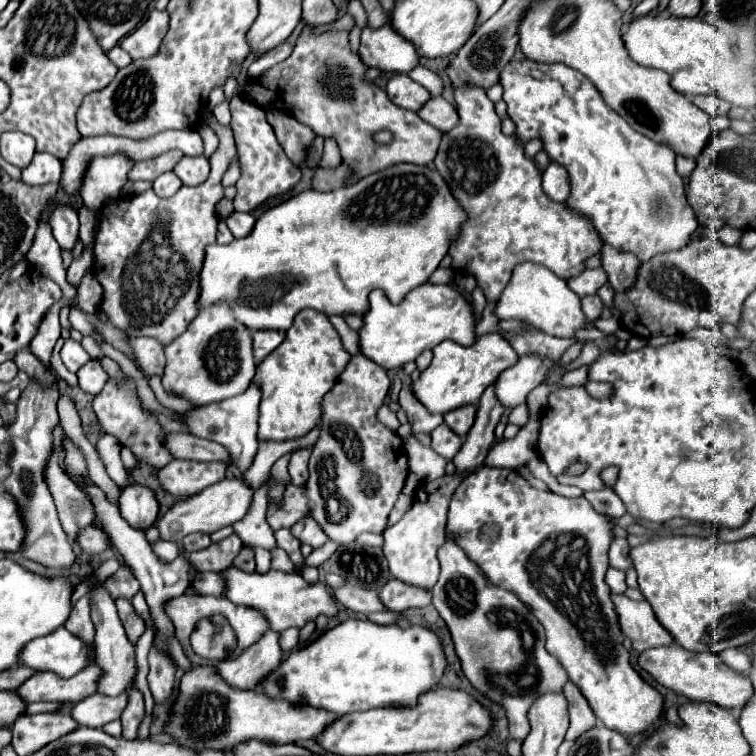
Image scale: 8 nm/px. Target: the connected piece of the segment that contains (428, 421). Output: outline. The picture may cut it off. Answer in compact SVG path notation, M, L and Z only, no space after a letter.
M409 386L401 390L399 406L405 410L413 434L431 434L443 422L441 414L431 414L425 406L419 404L419 400L413 396Z

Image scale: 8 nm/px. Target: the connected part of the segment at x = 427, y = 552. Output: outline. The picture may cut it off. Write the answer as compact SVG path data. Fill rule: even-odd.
M453 474L453 476L443 476L439 480L427 480L419 486L415 504L413 508L393 526L385 530L385 558L389 560L391 574L397 580L403 580L405 584L431 590L439 578L439 560L437 560L437 548L443 544L445 536L445 526L447 526L447 510L451 496L459 482L467 476L465 474Z

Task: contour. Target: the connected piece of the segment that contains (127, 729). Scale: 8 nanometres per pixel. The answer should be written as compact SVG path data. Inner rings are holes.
M131 688L131 696L129 696L129 704L125 708L125 712L121 714L121 722L123 722L123 738L133 740L137 738L137 730L141 720L145 718L145 706L143 706L143 696L137 688Z

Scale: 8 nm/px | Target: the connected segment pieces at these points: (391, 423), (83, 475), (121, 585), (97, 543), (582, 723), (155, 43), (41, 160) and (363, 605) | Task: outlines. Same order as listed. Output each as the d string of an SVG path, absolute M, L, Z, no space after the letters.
M381 406L379 410L377 410L377 418L379 418L379 422L383 422L387 428L391 428L391 430L397 430L399 428L399 420L397 420L397 416L395 416L395 412L391 412L387 406Z
M63 436L63 450L65 450L65 458L63 458L63 468L65 468L65 474L75 482L75 486L85 492L85 484L81 482L87 482L89 480L89 472L87 472L87 458L85 454L77 448L77 444L69 438L69 436Z
M121 566L113 576L109 576L109 578L103 582L103 588L107 588L113 598L119 598L119 596L133 598L133 596L139 592L139 582L137 582L137 578L133 576L131 568Z
M95 526L79 530L79 534L75 538L77 538L75 548L79 548L79 552L83 552L83 554L99 554L111 546L109 536Z
M571 680L565 684L563 692L569 702L569 716L571 716L565 740L575 740L583 732L591 730L597 724L597 718L593 716L593 710L589 708L585 696L579 692L579 688L575 684L571 684Z
M151 10L147 20L121 42L121 48L129 52L133 60L151 58L159 52L159 46L167 34L167 28L169 28L167 12Z
M35 154L33 162L21 170L21 182L29 186L59 182L61 178L61 160L49 154Z
M345 584L345 586L337 588L333 594L335 594L339 604L343 604L349 610L361 612L365 616L371 610L385 610L385 608L381 608L381 600L379 600L375 590L365 590L365 588L357 588L357 586Z

